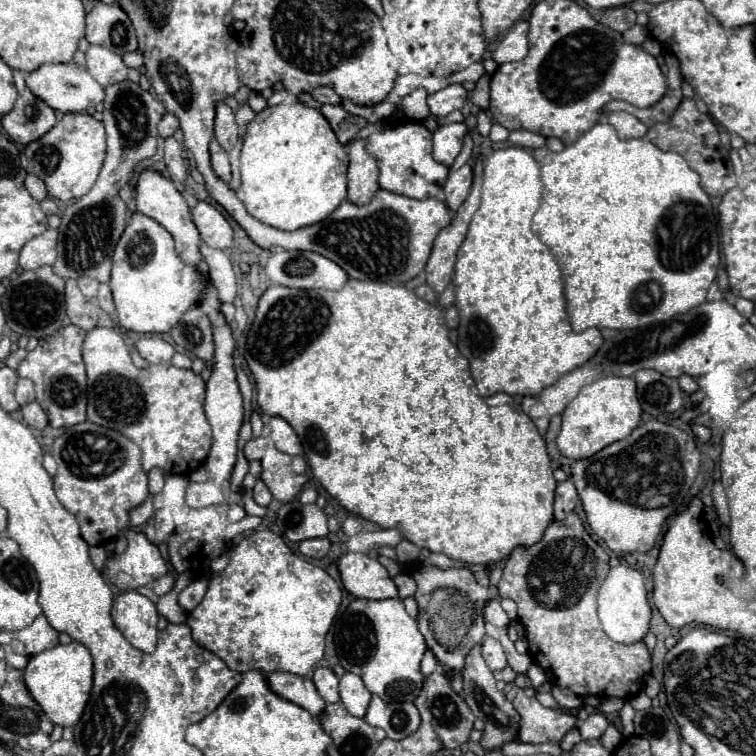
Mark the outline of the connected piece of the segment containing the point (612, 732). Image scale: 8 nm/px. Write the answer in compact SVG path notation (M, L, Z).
M612 724L608 726L608 730L606 730L606 734L604 734L602 738L600 738L600 742L602 742L602 746L604 746L606 750L610 750L610 752L612 752L614 748L616 748L616 744L618 744L620 740L622 740L622 734L620 734L620 732L618 732L618 730L616 730L616 728L612 726Z

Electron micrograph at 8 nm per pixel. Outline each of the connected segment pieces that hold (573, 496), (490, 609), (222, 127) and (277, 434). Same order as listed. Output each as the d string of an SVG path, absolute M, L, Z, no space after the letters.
M566 480L566 482L560 482L556 486L556 500L554 500L554 520L560 522L564 520L578 504L578 494L576 494L576 488L572 484L572 480Z
M490 600L486 606L484 606L484 620L498 626L498 628L504 628L510 624L510 618L506 616L506 612L500 608L500 600Z
M218 102L216 104L216 120L214 120L214 136L220 142L220 146L224 146L224 150L232 150L234 144L238 142L238 124L234 120L234 112L230 110L230 106L226 102Z
M274 416L270 420L270 430L272 430L272 434L270 434L272 436L272 442L274 442L274 446L280 452L290 454L290 456L302 456L304 454L302 444L300 444L296 432L292 430L292 426L284 418Z

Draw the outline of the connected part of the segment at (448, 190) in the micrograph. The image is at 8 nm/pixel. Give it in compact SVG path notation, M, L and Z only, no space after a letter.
M466 164L458 170L450 170L448 174L448 180L444 184L444 196L446 196L446 206L450 212L456 212L462 202L466 200L468 192L470 192L470 186L472 186L472 166Z

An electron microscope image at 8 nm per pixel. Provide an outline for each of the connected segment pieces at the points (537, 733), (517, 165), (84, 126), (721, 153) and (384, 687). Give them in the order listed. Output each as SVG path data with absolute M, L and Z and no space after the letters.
M520 688L512 704L520 714L516 740L524 744L560 742L564 734L570 732L578 722L574 716L568 716L560 710L544 708L536 698L528 698Z
M518 146L496 150L484 166L482 182L482 204L474 214L466 240L458 250L454 286L456 286L456 308L460 312L460 342L458 350L470 362L470 374L476 382L480 396L504 394L540 394L544 386L556 382L562 374L588 362L600 348L602 336L598 328L574 332L566 314L564 280L558 262L554 260L548 246L532 232L532 216L542 204L542 180L540 168L534 156Z
M86 112L64 114L60 122L48 134L44 134L44 138L30 142L24 154L28 158L28 168L26 168L28 174L38 176L46 184L50 196L62 202L82 198L96 182L104 162L104 154L106 154L104 126Z
M682 98L678 108L674 110L668 122L660 122L648 128L646 140L656 144L660 150L676 150L684 160L696 170L702 178L704 190L708 196L724 196L732 186L736 186L736 176L732 172L732 162L728 150L720 142L720 134L716 124L710 120L708 114L700 112L692 98Z
M400 598L354 600L334 622L336 654L346 672L362 678L364 686L386 702L412 702L424 684L420 660L426 650L424 636L414 618L404 610Z

